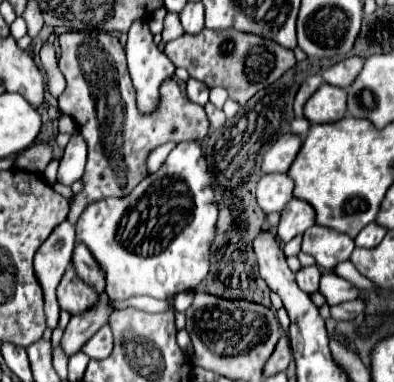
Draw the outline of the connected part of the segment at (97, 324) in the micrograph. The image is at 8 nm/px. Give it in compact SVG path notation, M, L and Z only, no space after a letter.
M102 293L96 309L90 309L90 313L82 313L80 317L70 319L62 335L62 343L60 343L62 351L68 357L78 353L82 345L92 337L92 333L96 333L102 325L108 323L108 313L112 313L112 309L108 307L108 297Z

